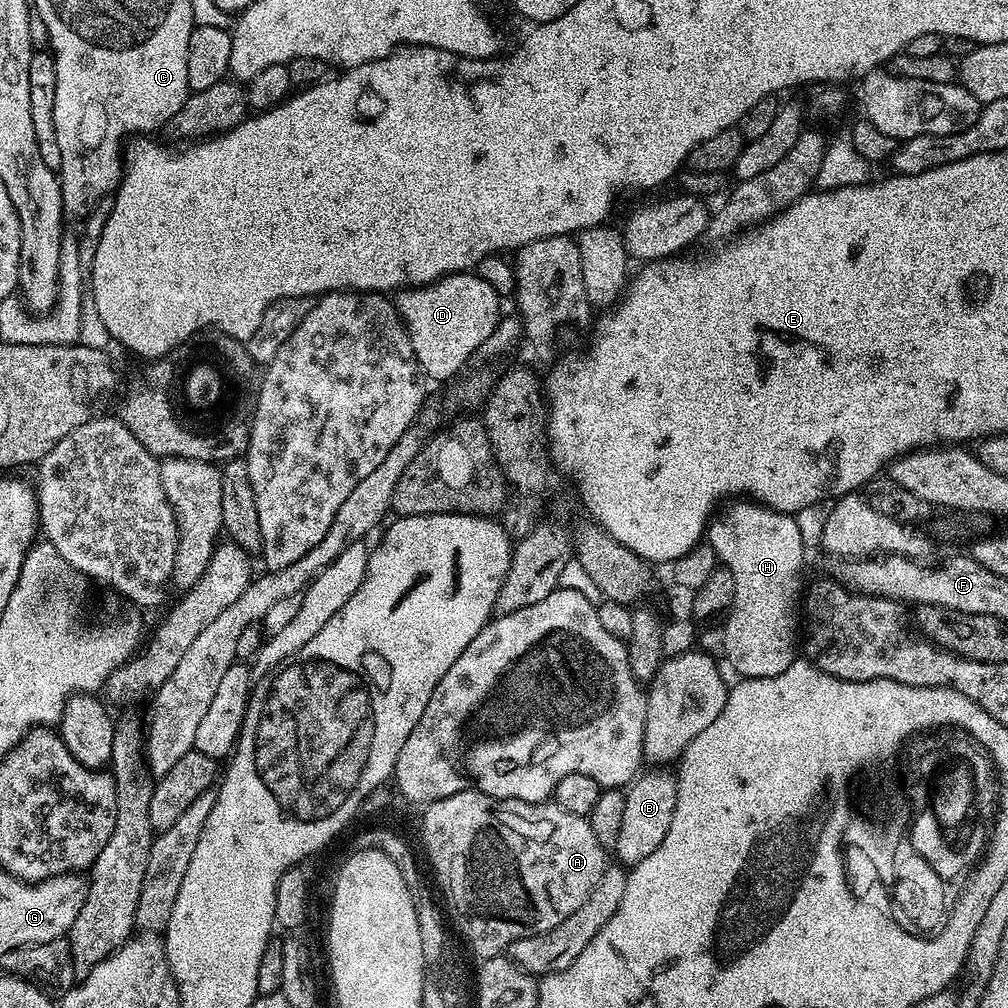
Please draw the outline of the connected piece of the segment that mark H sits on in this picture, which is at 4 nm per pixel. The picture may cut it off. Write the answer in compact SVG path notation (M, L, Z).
M740 498L733 508L717 511L707 529L706 540L716 551L716 559L723 567L734 574L734 602L732 611L727 613L724 624L724 652L728 655L728 664L737 672L737 677L753 680L770 678L782 674L798 659L798 620L796 612L802 608L802 584L800 571L804 568L806 547L799 532L796 516L779 512L757 504L751 498Z

